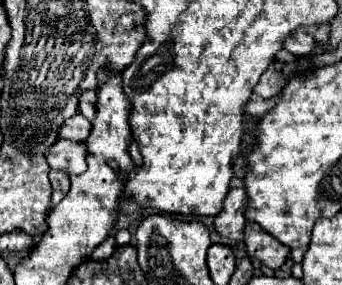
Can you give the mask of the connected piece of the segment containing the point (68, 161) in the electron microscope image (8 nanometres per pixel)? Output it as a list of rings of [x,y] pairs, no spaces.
[[[56,141],[52,147],[48,147],[46,161],[52,169],[62,169],[68,173],[84,173],[86,171],[84,143]]]

